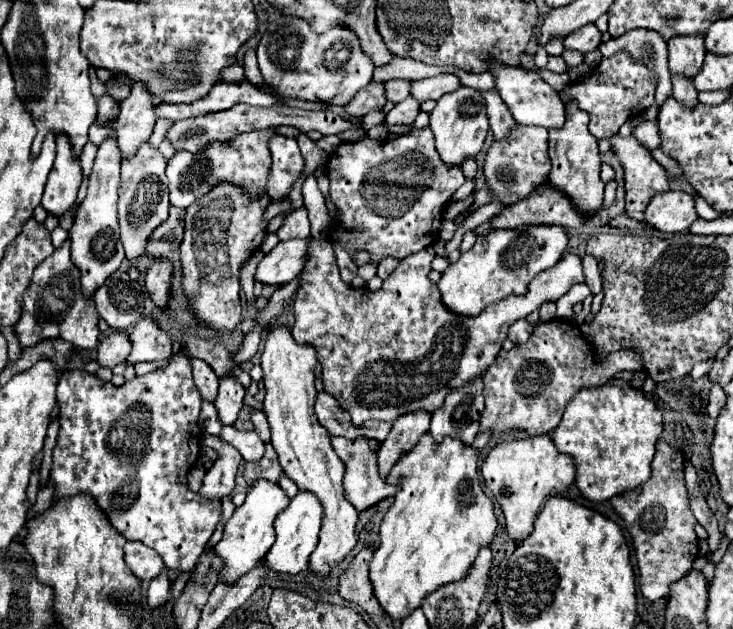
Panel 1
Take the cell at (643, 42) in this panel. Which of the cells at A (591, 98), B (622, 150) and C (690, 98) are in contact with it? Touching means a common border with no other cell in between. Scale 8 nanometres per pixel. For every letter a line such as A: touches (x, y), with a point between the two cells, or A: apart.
A: touches (641, 63)
B: apart
C: touches (671, 83)

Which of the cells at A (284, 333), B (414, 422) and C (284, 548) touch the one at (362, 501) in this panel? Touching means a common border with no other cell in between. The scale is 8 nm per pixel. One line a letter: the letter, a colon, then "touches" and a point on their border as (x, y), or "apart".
A: touches (343, 476)
B: touches (378, 465)
C: apart

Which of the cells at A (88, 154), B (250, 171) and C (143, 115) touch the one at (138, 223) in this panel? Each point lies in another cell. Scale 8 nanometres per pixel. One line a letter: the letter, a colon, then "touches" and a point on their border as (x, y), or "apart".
A: apart
B: touches (167, 184)
C: touches (136, 151)

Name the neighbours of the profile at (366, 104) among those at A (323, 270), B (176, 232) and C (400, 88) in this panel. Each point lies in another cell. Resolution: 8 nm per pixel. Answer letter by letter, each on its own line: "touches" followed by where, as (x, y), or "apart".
A: apart
B: apart
C: touches (385, 91)

